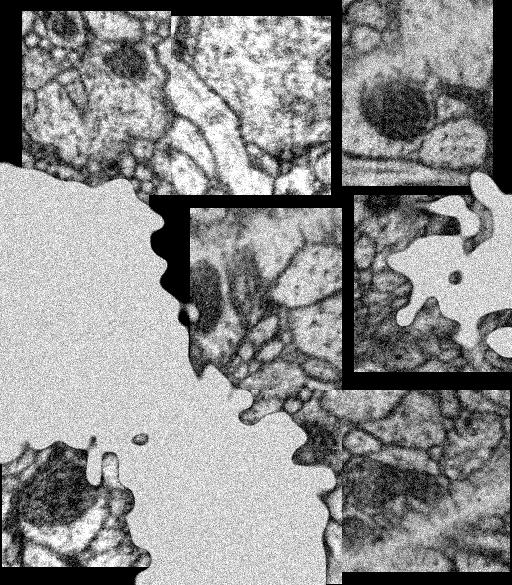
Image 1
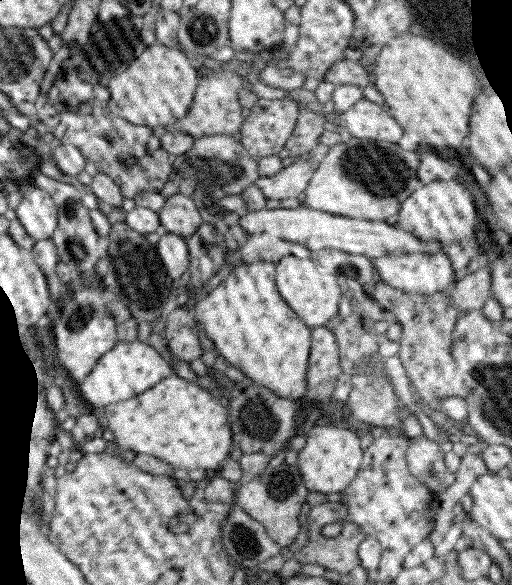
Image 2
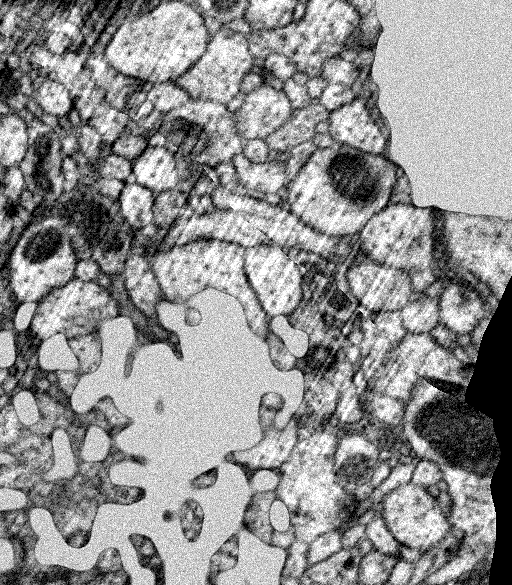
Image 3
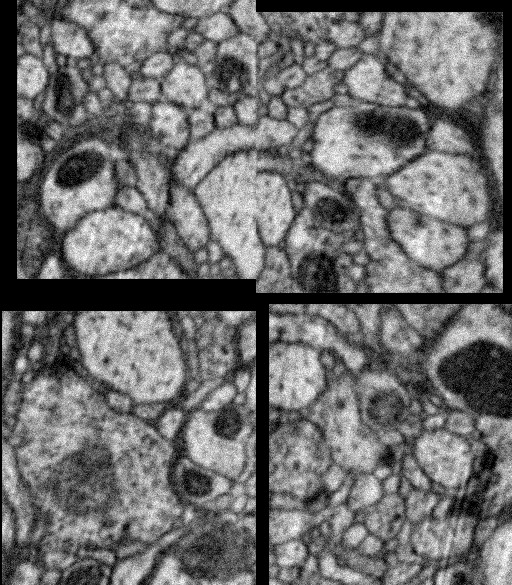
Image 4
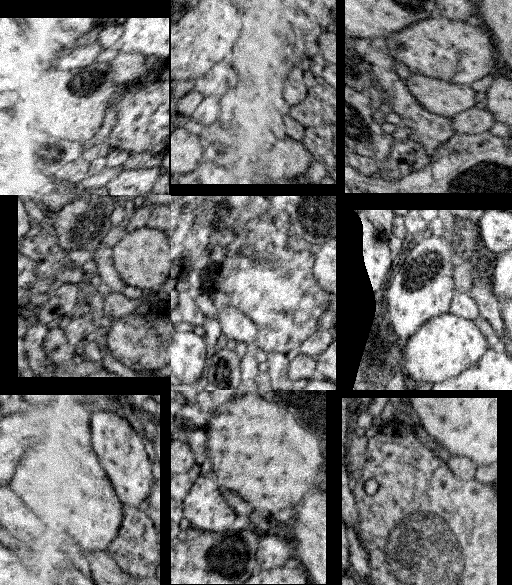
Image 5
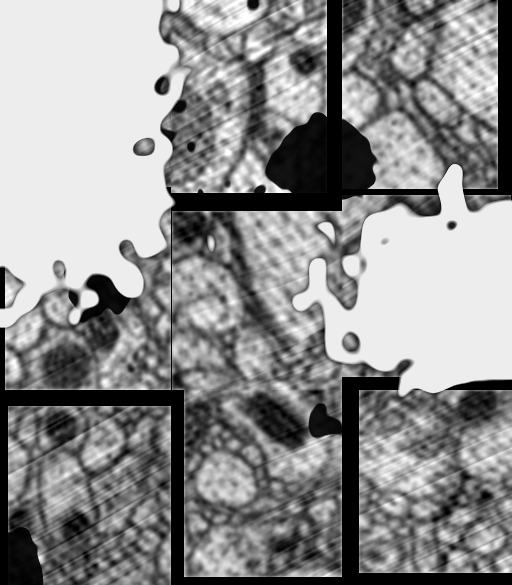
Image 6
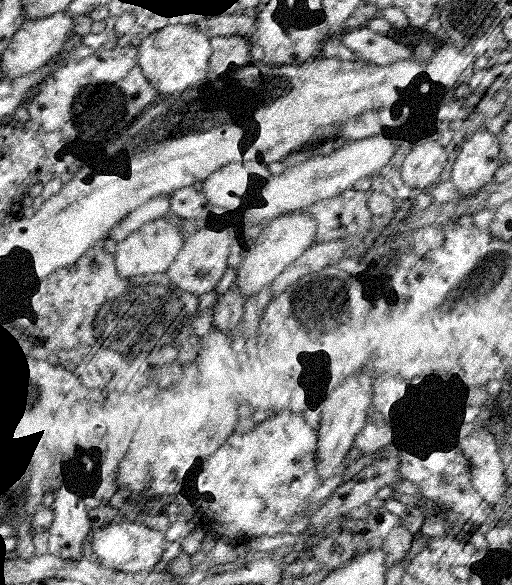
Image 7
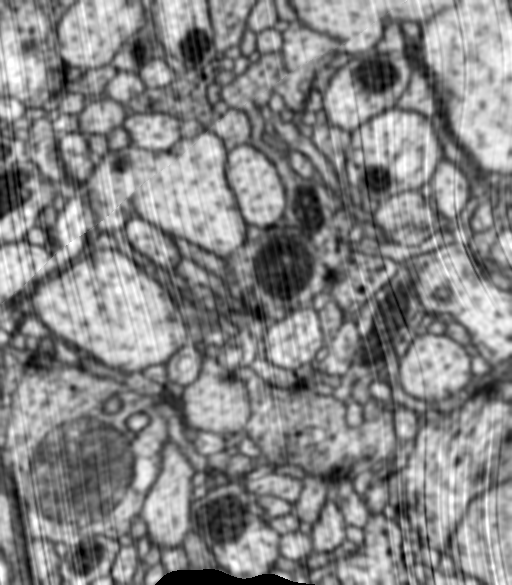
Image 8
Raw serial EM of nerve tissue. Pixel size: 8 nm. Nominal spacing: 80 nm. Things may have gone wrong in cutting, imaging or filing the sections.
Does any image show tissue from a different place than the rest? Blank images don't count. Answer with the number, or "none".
7

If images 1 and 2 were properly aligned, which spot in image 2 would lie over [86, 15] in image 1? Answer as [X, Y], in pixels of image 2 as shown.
[380, 263]

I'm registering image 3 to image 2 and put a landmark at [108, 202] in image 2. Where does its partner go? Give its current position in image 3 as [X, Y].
[80, 146]

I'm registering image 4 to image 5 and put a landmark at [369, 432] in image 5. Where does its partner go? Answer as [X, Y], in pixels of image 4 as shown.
[26, 375]

